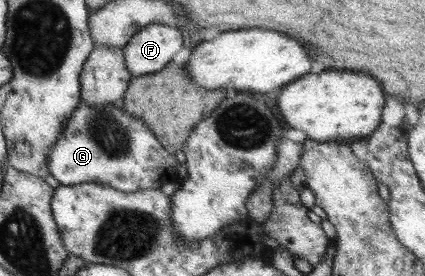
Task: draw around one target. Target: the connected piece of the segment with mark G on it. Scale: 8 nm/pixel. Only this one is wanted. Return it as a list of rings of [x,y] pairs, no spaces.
[[[80,100],[62,135],[48,148],[50,175],[68,186],[101,183],[126,193],[160,189],[164,183],[179,181],[178,166],[175,154],[160,144],[144,120],[128,114],[121,102],[94,108]]]

